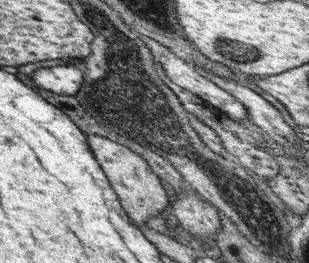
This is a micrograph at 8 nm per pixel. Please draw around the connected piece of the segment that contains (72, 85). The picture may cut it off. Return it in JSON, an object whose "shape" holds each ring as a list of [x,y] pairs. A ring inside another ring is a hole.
{"shape":[[[72,64],[40,68],[30,76],[39,88],[62,96],[75,96],[84,82],[82,71]]]}

